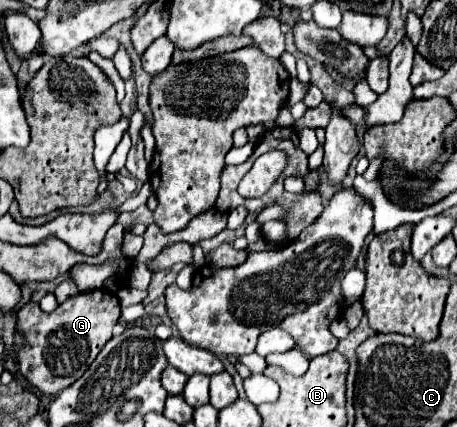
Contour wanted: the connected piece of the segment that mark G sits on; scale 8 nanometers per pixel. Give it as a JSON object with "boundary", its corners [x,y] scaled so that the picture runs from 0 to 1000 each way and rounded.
{"boundary":[[[219,674],[206,684],[179,684],[166,689],[158,698],[149,698],[144,707],[136,707],[118,731],[92,731],[83,707],[61,707],[39,726],[39,773],[57,787],[57,810],[48,820],[39,820],[39,852],[44,852],[44,871],[96,923],[127,923],[140,909],[149,909],[153,899],[162,899],[184,871],[188,862],[206,848],[206,838],[214,834],[214,824],[223,820],[223,810],[245,792],[245,773],[254,763],[263,745],[263,707],[254,698],[254,689]]]}

